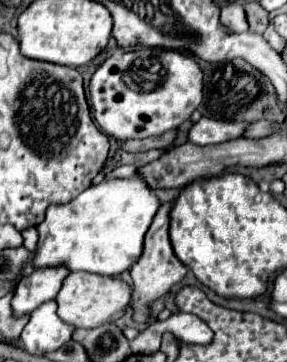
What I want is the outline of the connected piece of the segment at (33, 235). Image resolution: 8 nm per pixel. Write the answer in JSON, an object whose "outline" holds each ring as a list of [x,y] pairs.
{"outline":[[[36,227],[27,228],[22,232],[22,236],[23,236],[23,246],[27,250],[34,252],[37,248],[37,243],[39,239]]]}

